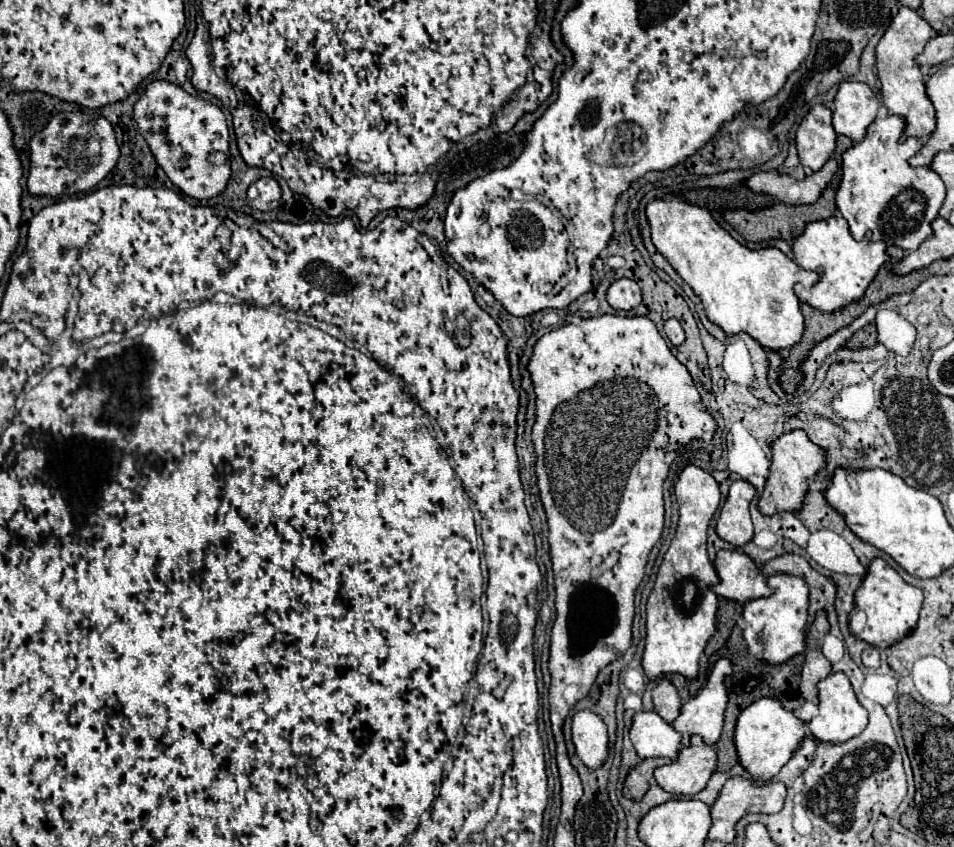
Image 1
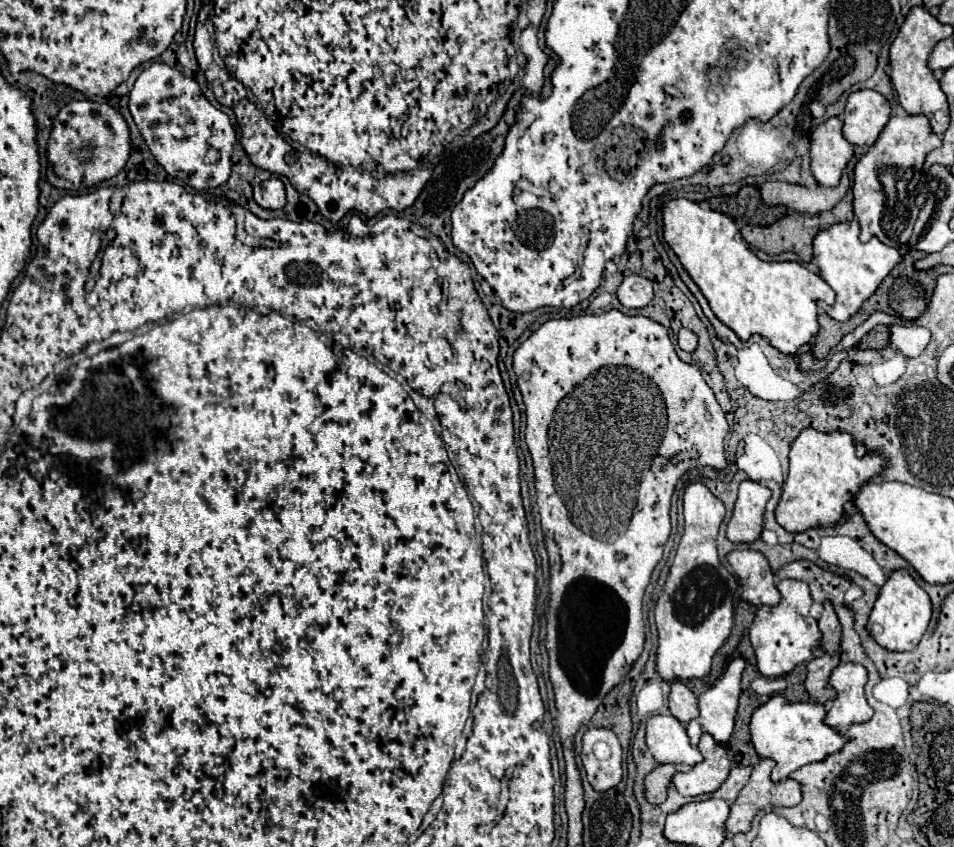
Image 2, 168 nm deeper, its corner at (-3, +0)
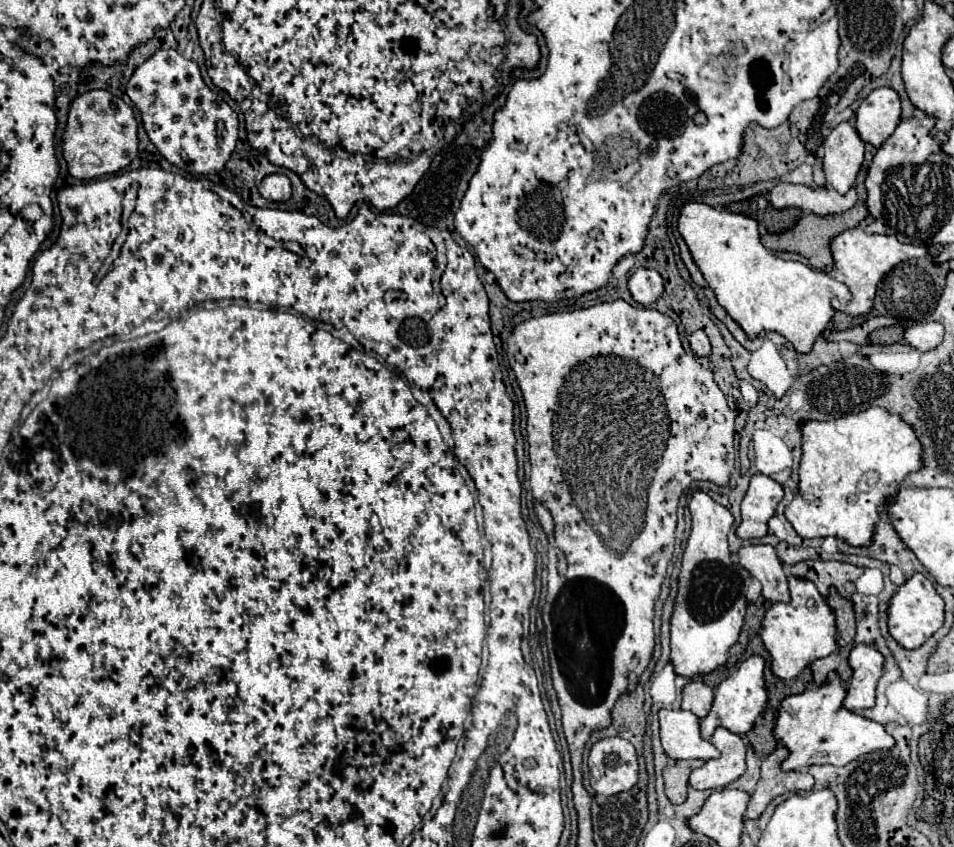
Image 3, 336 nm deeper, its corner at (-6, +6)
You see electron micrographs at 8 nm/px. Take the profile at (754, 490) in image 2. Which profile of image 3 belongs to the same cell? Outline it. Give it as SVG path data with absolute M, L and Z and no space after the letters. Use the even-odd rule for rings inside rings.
M755 474L749 482L747 494L741 502L741 524L737 536L743 540L763 538L767 534L767 520L775 514L783 486L765 474Z

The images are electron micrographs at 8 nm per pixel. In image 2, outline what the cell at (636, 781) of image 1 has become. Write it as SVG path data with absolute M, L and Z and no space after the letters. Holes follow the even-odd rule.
M660 764L656 766L644 780L646 784L646 798L652 804L662 804L668 796L668 788L672 786L672 776L676 772L686 772L690 770L686 764Z

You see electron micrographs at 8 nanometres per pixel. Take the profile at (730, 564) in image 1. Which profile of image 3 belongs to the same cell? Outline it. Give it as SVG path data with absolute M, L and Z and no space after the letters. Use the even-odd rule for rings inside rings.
M769 544L743 546L739 552L739 564L761 582L761 596L769 602L789 602L789 586L783 574L781 560L775 548Z

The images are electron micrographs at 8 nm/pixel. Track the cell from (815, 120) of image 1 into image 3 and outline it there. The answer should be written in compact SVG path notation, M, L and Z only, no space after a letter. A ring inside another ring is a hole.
M849 122L837 124L823 142L823 172L827 182L839 192L845 194L863 164L865 144L859 138L857 130Z

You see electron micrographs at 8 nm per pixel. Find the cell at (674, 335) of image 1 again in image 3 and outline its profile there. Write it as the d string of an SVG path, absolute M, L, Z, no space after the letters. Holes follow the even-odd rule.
M695 330L695 332L689 336L689 344L691 344L691 350L693 350L697 356L709 356L709 354L711 354L711 344L709 344L709 338L705 336L703 330Z

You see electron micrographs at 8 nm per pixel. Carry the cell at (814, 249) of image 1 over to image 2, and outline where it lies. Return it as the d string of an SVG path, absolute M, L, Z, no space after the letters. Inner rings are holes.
M852 220L834 224L814 238L814 260L818 262L820 274L826 284L836 292L836 304L822 304L822 310L834 320L848 320L850 316L854 316L860 306L876 292L878 284L890 274L890 270L902 260L896 248L882 244L878 238L872 238L870 242L862 244L858 236L860 226L856 220Z

